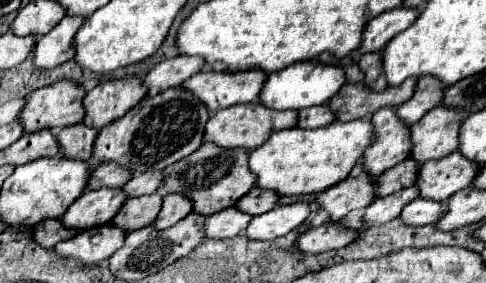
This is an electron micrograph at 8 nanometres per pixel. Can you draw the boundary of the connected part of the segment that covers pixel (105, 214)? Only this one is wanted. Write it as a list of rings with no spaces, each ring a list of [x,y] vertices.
[[[98,188],[98,190],[86,190],[62,216],[62,222],[68,228],[96,228],[108,224],[118,210],[128,200],[126,192],[122,188]]]

